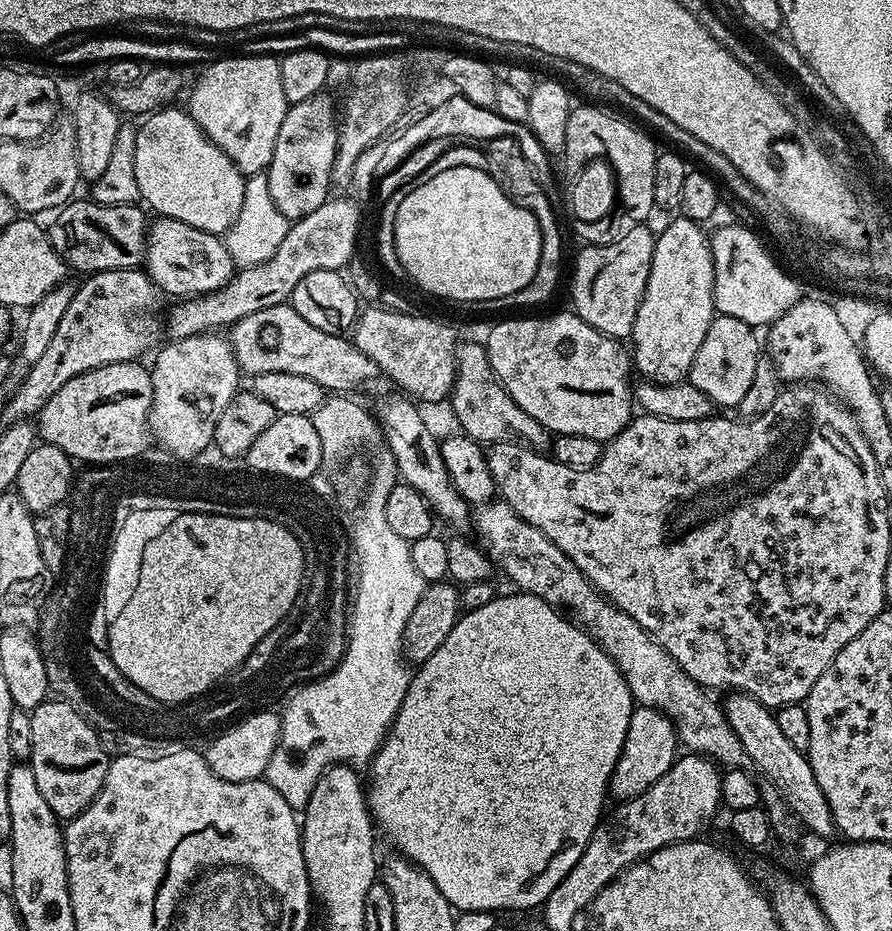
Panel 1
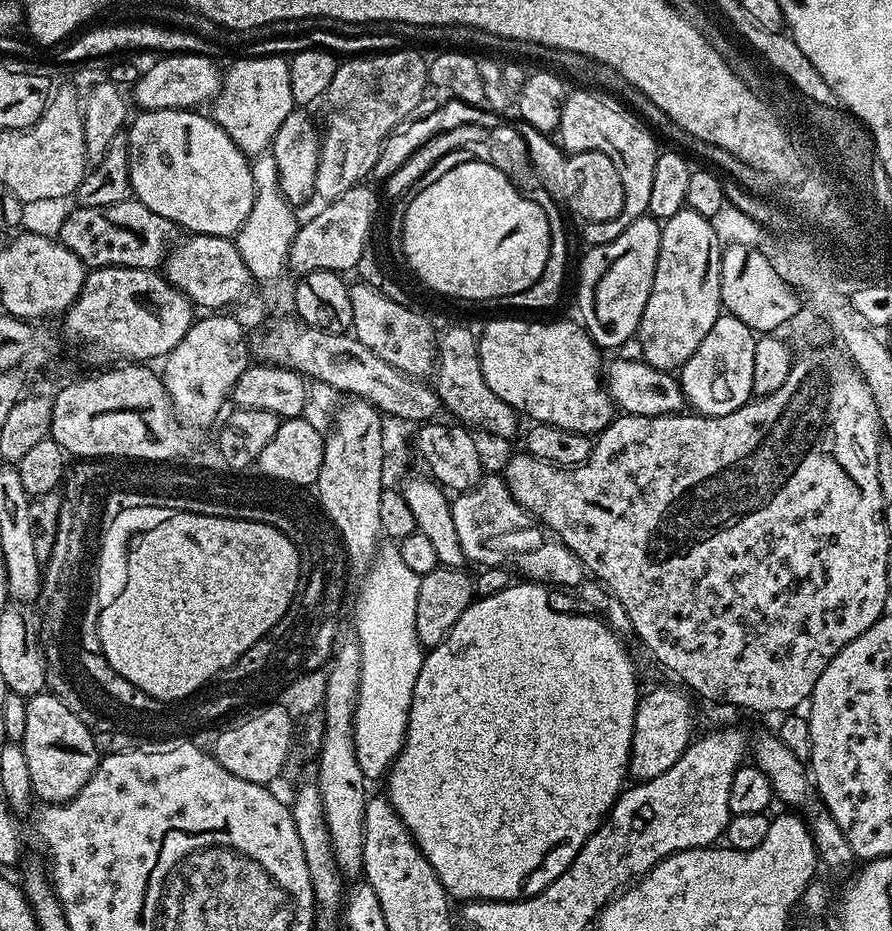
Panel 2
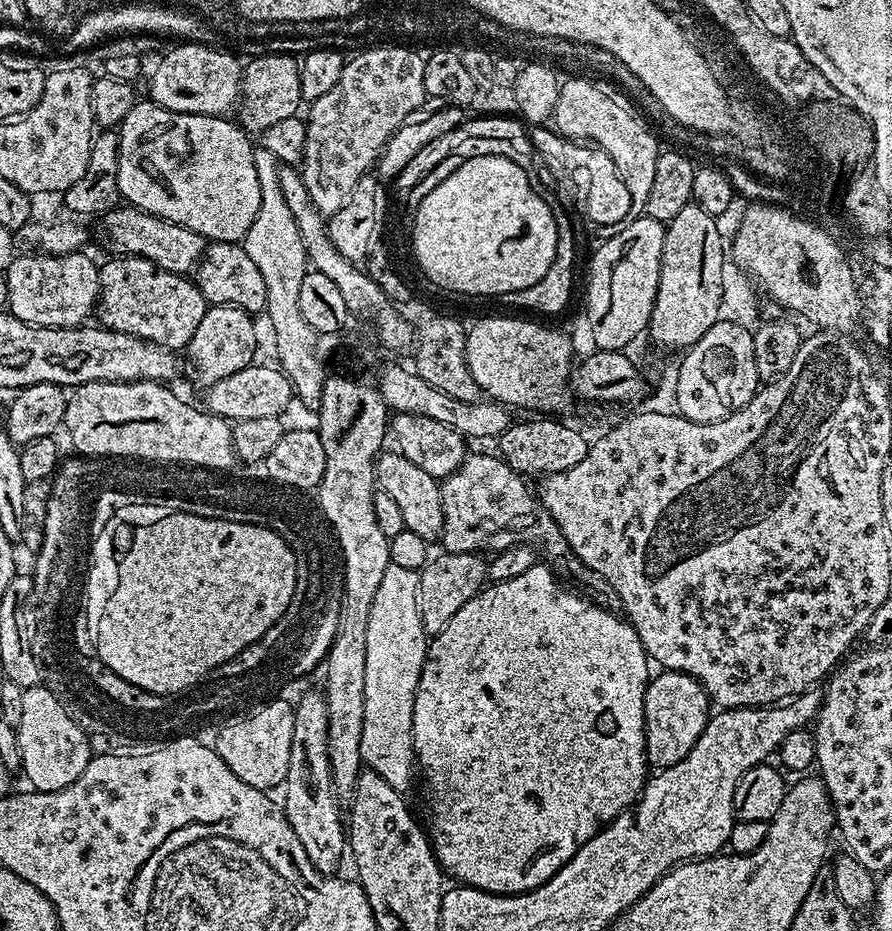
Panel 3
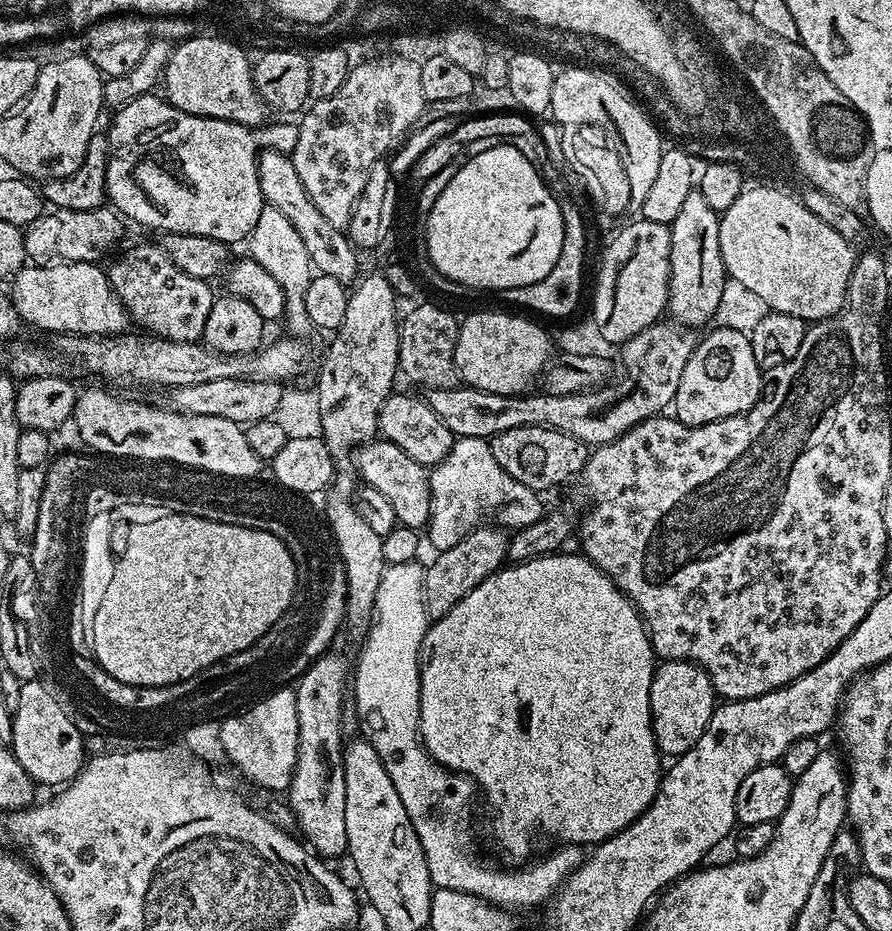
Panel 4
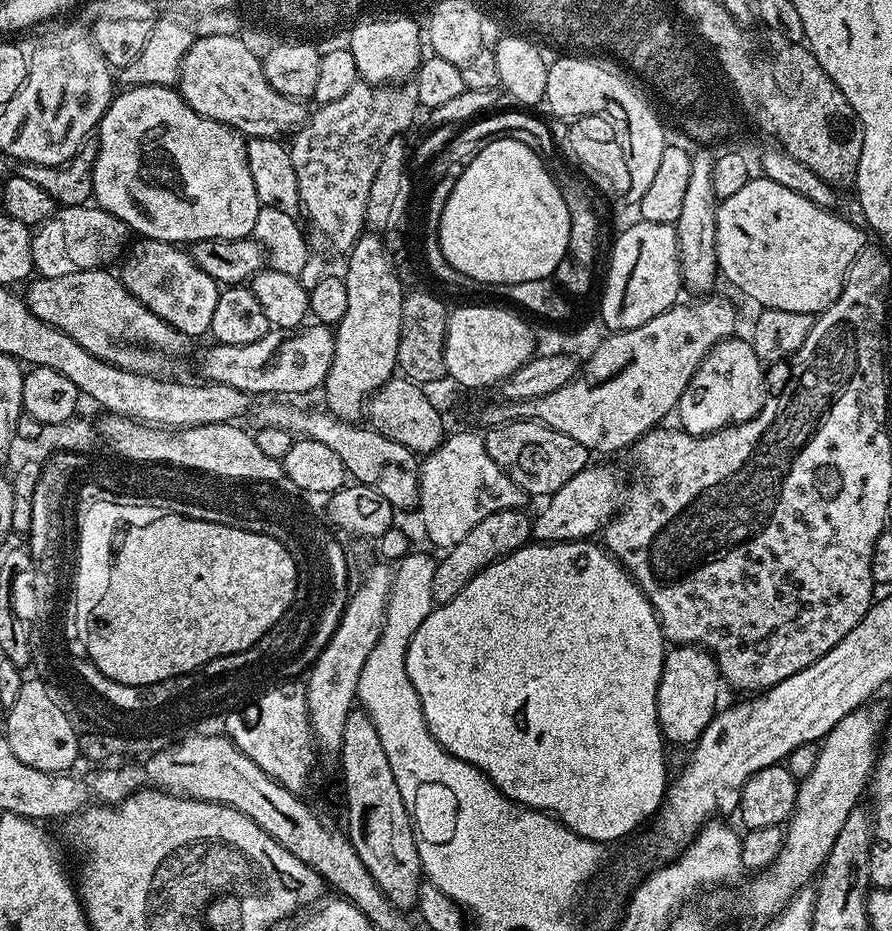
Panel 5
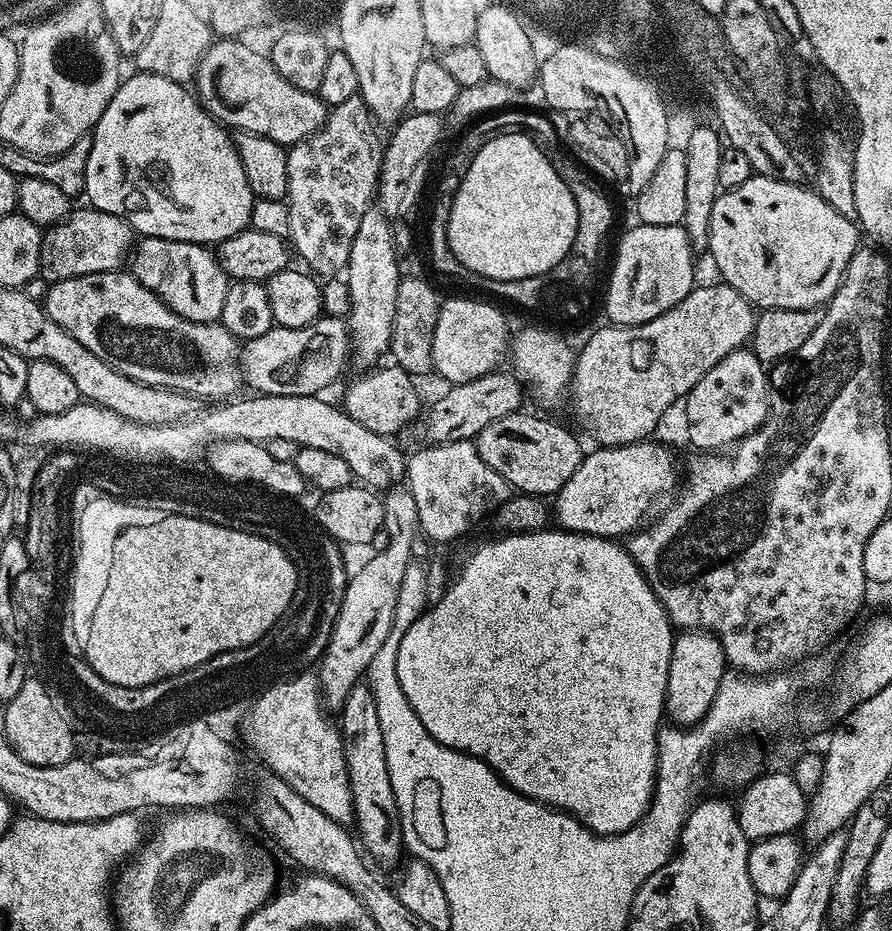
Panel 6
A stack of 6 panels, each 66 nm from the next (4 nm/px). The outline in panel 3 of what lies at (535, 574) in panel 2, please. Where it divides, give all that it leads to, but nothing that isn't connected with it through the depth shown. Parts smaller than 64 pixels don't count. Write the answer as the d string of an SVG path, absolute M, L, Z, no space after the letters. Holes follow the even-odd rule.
M476 452L473 456L472 453L465 455L462 466L458 466L454 474L444 477L440 485L444 525L439 543L443 551L495 554L515 544L525 543L532 538L528 536L544 536L544 552L549 556L547 557L549 561L557 560L558 563L564 564L568 572L581 571L580 559L572 555L566 538L560 533L560 528L553 522L552 515L544 509L543 502L534 495L533 489L532 492L528 489L528 483L525 477L515 472L499 455L491 456L488 452Z

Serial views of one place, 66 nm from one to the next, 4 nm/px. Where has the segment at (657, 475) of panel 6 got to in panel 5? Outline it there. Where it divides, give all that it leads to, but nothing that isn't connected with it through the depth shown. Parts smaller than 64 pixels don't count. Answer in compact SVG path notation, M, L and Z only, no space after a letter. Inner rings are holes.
M593 463L583 468L566 486L562 486L547 497L544 509L535 513L532 522L532 540L542 544L561 544L571 540L586 540L595 537L620 510L622 503L622 484L620 476L604 464Z

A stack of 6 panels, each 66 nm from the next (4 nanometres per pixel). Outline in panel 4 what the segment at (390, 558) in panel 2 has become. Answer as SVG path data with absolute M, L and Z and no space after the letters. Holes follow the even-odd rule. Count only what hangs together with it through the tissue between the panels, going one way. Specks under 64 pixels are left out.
M416 560L389 564L382 574L382 582L378 582L372 626L363 637L364 649L360 652L360 661L354 664L354 707L362 725L363 739L368 740L378 752L378 758L382 758L382 766L386 766L386 774L390 774L390 782L394 782L394 790L398 790L402 806L406 806L406 814L410 814L410 822L418 834L418 842L422 842L426 866L430 866L430 878L435 887L462 890L509 910L547 905L564 879L580 865L581 849L574 844L564 844L557 847L560 849L553 856L537 864L529 863L519 870L508 870L512 872L503 872L500 868L483 864L472 845L472 799L477 799L477 785L469 777L449 772L437 764L420 740L420 647L430 623L430 617L424 610L424 569L425 565Z

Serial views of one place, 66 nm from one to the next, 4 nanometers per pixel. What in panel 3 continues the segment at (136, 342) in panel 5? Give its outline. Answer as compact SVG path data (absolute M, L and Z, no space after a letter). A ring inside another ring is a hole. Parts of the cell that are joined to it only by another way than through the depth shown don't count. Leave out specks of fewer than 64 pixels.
M83 251L66 253L64 256L50 256L45 254L32 254L34 256L17 255L12 264L6 269L8 276L8 304L7 311L17 316L22 322L34 326L47 328L74 328L85 323L88 315L93 315L99 298L99 274L97 261L83 256Z

